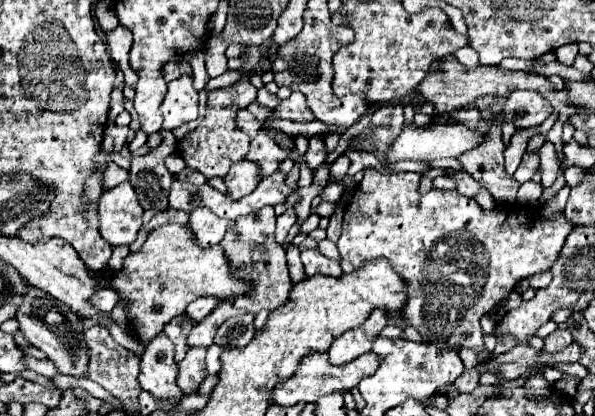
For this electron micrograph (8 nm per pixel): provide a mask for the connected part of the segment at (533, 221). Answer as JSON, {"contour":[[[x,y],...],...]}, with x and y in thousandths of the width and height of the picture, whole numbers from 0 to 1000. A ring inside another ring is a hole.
{"contour":[[[627,404],[613,409],[613,428],[600,447],[593,476],[580,500],[576,558],[566,582],[576,625],[590,630],[593,644],[607,644],[610,630],[630,620],[650,620],[661,649],[684,673],[684,731],[674,745],[674,760],[684,779],[691,779],[704,803],[711,803],[714,822],[731,827],[745,841],[775,841],[792,837],[798,846],[812,841],[812,803],[805,784],[805,764],[829,750],[832,736],[845,726],[869,688],[872,673],[889,668],[896,659],[919,654],[936,625],[950,572],[966,548],[946,510],[926,514],[923,524],[906,524],[913,490],[919,490],[936,462],[950,447],[946,413],[936,418],[936,433],[926,452],[916,452],[909,466],[909,490],[896,495],[869,495],[859,490],[859,505],[849,495],[832,495],[815,510],[795,476],[775,471],[771,462],[745,462],[724,457],[714,471],[704,466],[708,423],[697,413],[674,413],[647,423]]]}

